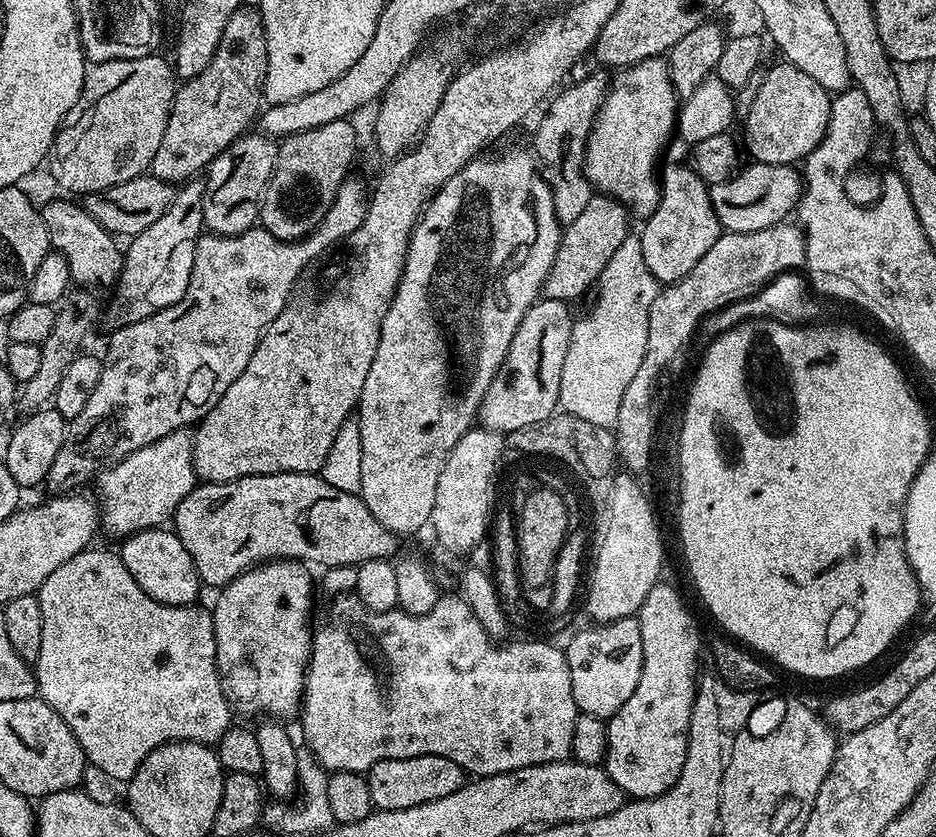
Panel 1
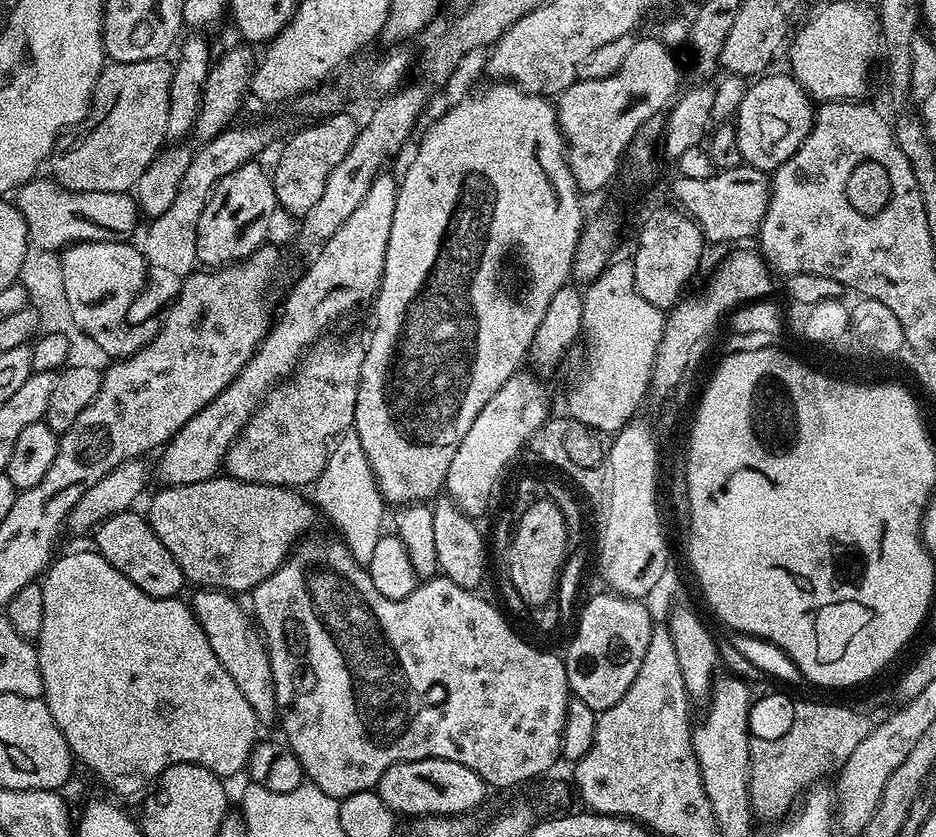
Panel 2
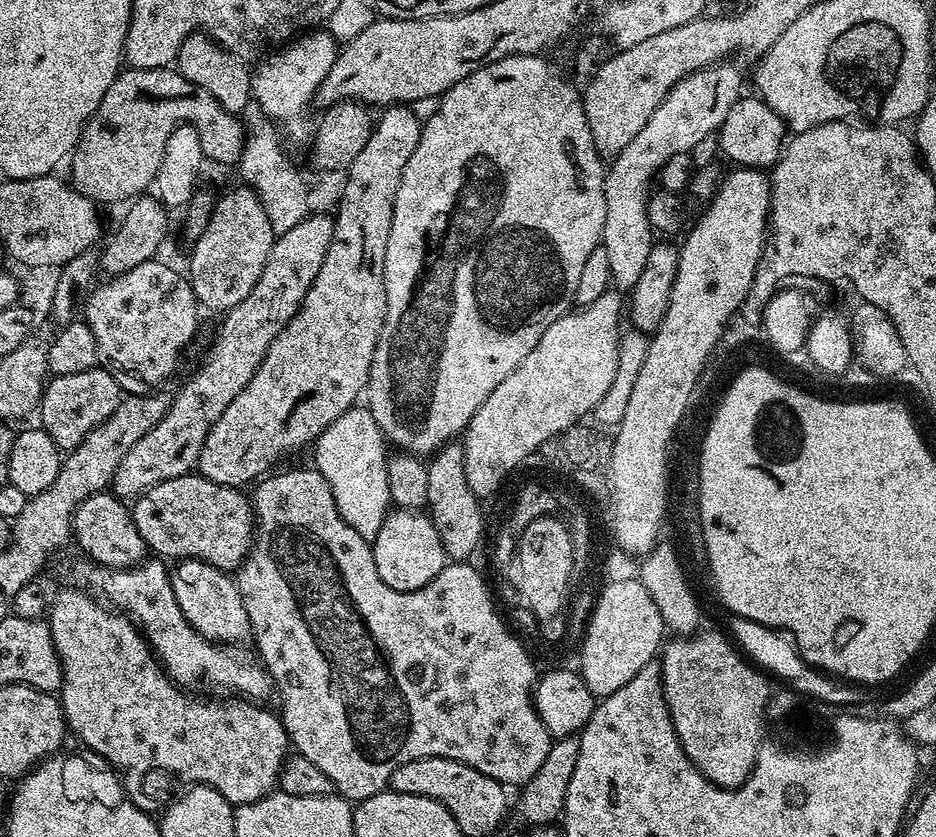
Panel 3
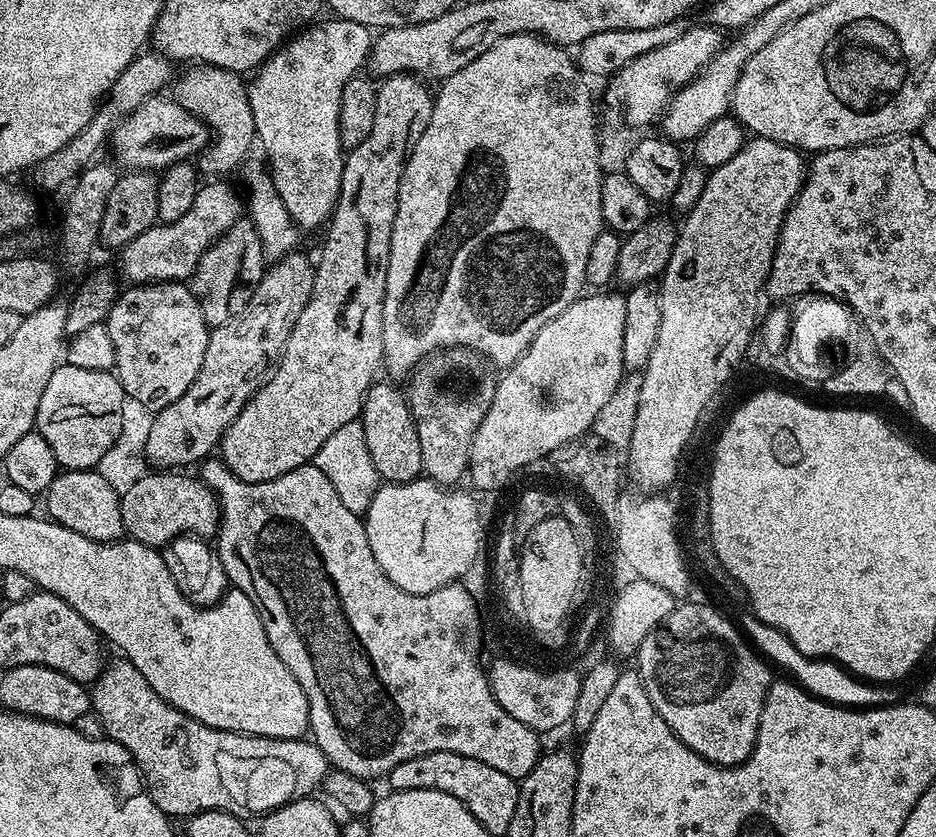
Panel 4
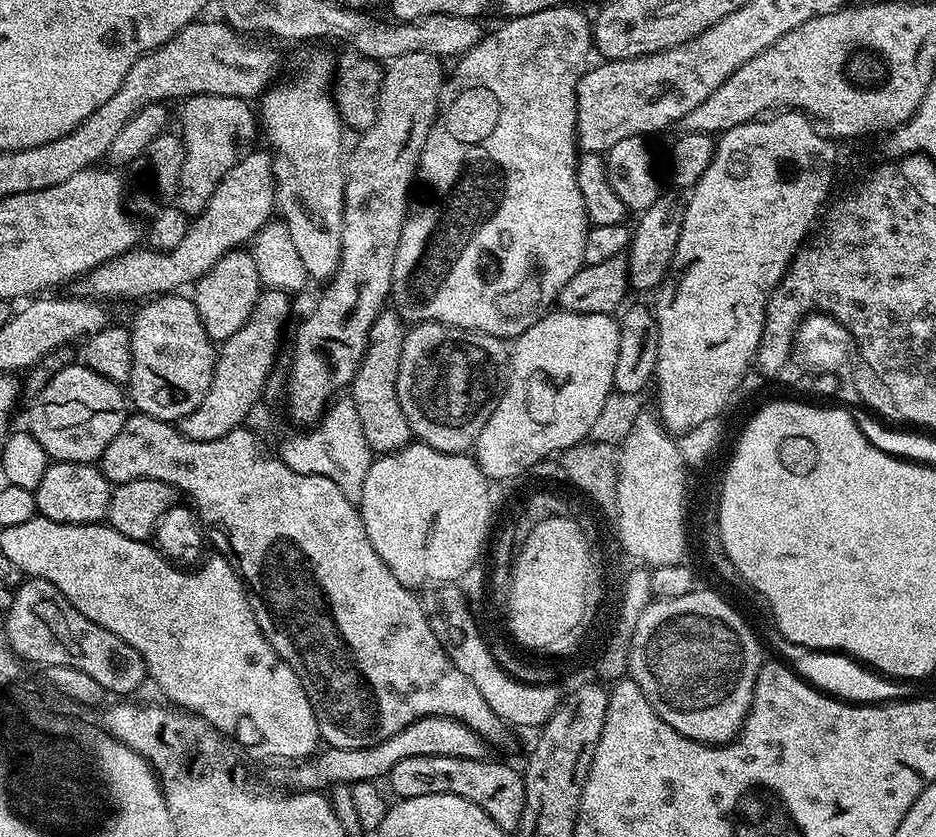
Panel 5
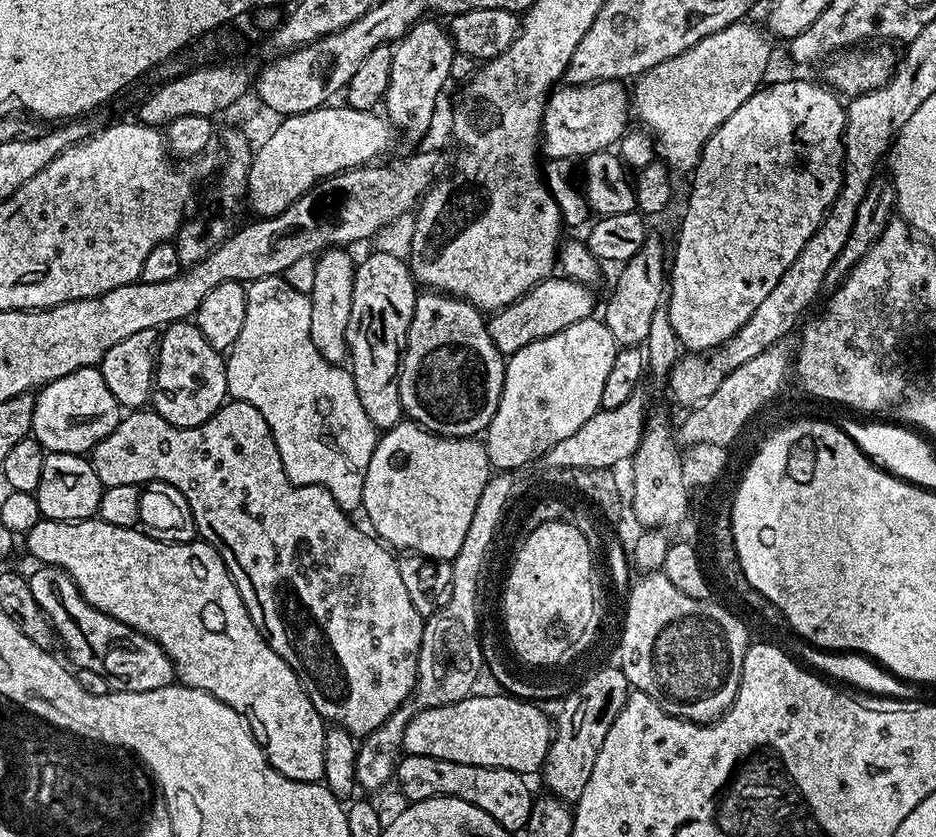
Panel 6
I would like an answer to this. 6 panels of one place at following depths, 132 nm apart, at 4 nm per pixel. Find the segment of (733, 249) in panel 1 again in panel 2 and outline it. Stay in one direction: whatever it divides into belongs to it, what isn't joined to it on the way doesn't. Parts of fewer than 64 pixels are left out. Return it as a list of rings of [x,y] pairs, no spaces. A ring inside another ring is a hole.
[[[736,246],[732,253],[720,264],[716,277],[701,290],[697,296],[685,295],[675,308],[667,313],[665,328],[662,330],[661,342],[657,346],[656,360],[653,362],[652,373],[656,376],[656,384],[663,387],[671,385],[681,376],[681,371],[691,362],[692,355],[708,352],[706,336],[718,325],[719,314],[724,308],[732,312],[743,305],[771,297],[773,269],[759,251],[752,252],[748,246]]]

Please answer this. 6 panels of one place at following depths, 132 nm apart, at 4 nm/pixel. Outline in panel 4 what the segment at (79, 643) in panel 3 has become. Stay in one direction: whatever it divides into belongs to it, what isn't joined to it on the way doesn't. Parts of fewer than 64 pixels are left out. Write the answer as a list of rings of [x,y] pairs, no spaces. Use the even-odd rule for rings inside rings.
[[[116,658],[116,661],[109,663],[101,672],[100,677],[96,679],[95,684],[91,685],[90,695],[92,698],[91,711],[96,712],[96,716],[100,719],[100,724],[105,728],[107,739],[112,740],[115,744],[119,744],[121,748],[125,748],[132,755],[133,765],[152,783],[150,787],[150,795],[152,801],[157,804],[164,815],[169,818],[177,818],[176,816],[184,816],[183,818],[191,818],[197,816],[200,812],[206,810],[222,810],[223,812],[233,812],[235,816],[241,818],[249,818],[255,812],[259,814],[267,814],[274,812],[284,804],[288,804],[292,800],[303,800],[311,797],[312,792],[321,787],[324,782],[324,777],[330,771],[330,765],[326,754],[322,754],[322,750],[308,738],[298,740],[287,740],[286,738],[266,738],[265,736],[251,736],[250,734],[242,734],[241,732],[227,732],[226,730],[218,730],[206,726],[202,722],[198,722],[194,718],[190,718],[186,714],[182,714],[182,710],[178,710],[174,706],[170,706],[158,694],[154,694],[154,686],[150,686],[150,682],[146,682],[146,678],[142,678],[142,674],[138,674],[138,670],[134,665],[126,659]]]

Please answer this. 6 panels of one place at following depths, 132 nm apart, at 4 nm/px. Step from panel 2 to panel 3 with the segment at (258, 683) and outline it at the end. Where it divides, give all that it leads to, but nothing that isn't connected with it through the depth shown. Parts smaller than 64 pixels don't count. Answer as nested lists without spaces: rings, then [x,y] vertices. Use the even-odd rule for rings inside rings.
[[[182,560],[171,569],[172,589],[178,602],[178,610],[206,639],[229,646],[248,640],[252,627],[246,614],[246,602],[238,590],[235,579],[218,566],[210,566],[205,560]]]

